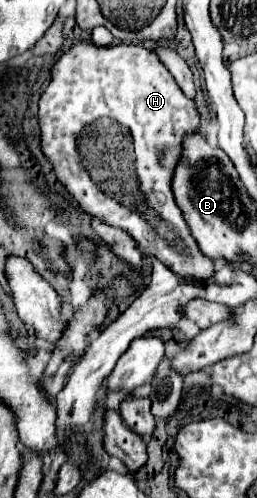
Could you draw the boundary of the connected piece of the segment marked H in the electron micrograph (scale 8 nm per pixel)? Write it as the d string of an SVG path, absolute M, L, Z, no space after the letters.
M133 43L109 47L73 45L51 67L51 83L39 99L39 125L43 153L49 157L59 181L85 213L127 229L143 253L157 253L181 277L209 277L213 261L201 257L169 189L173 165L181 157L181 141L185 133L197 129L199 113L195 101L181 91L157 53Z

